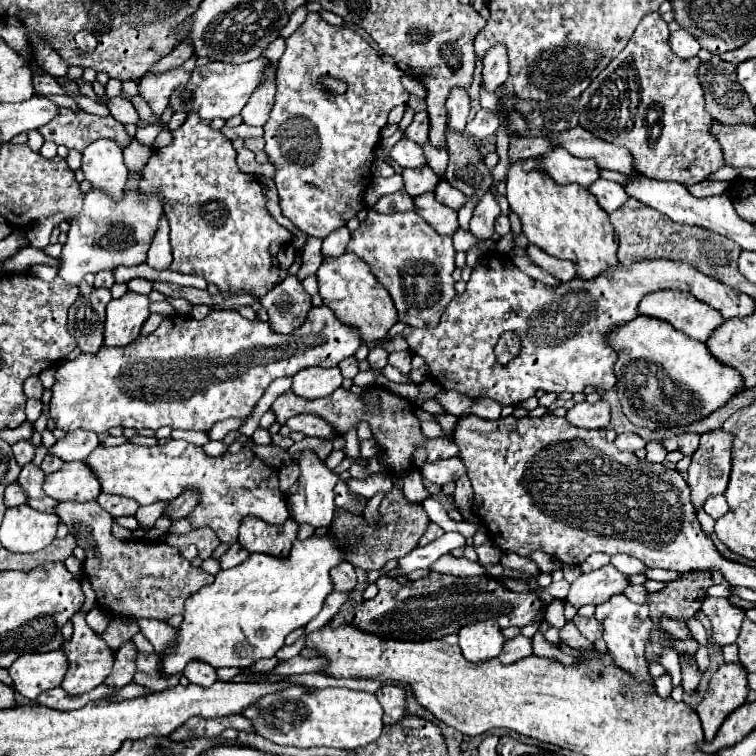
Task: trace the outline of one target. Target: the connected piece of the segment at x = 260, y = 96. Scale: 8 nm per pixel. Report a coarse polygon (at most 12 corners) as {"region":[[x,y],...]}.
{"region":[[274,74],[260,88],[242,110],[246,124],[264,126],[276,92]]}

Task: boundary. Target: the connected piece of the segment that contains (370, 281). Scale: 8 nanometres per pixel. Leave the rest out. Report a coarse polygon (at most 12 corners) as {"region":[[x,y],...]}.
{"region":[[348,252],[324,258],[322,302],[374,348],[398,322],[388,290]]}

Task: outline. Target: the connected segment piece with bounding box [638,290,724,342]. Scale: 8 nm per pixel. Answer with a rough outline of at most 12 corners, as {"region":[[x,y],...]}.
{"region":[[688,292],[646,294],[638,314],[706,342],[724,322]]}

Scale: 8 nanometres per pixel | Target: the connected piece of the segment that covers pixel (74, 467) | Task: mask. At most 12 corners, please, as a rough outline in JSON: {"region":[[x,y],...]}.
{"region":[[68,462],[46,476],[58,502],[96,500],[102,488],[86,462]]}

